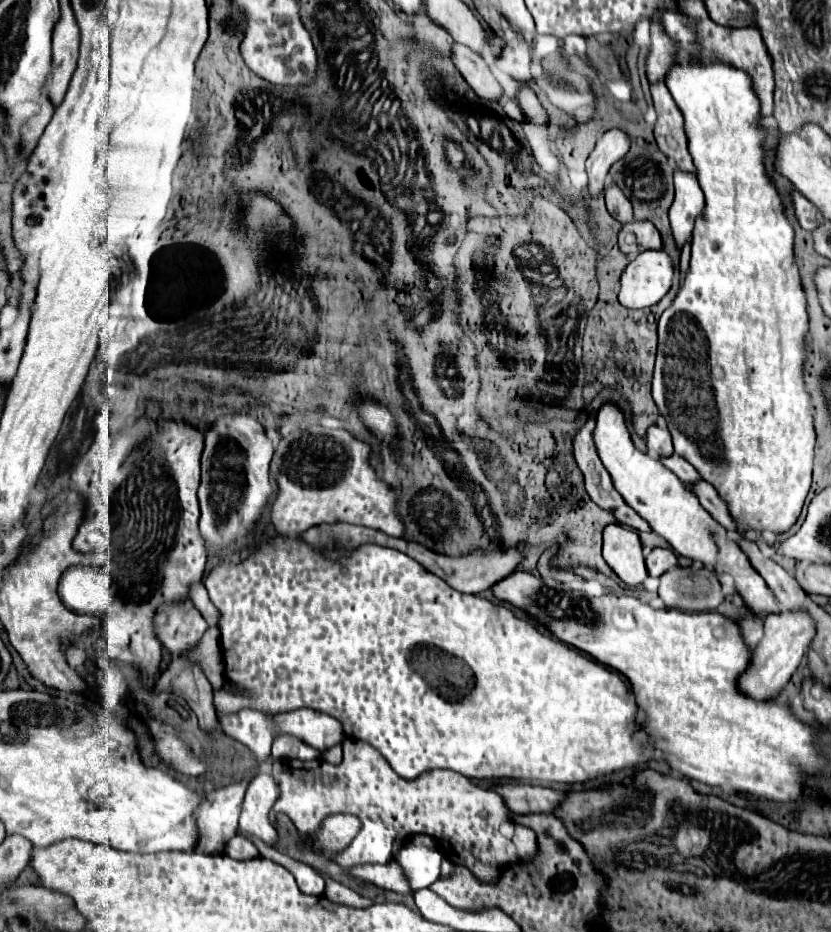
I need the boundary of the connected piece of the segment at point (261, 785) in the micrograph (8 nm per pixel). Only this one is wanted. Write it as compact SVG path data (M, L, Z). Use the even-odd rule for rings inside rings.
M259 773L256 776L258 777L252 780L242 801L238 831L258 837L268 847L276 847L278 833L268 823L268 811L276 801L278 787L271 775Z

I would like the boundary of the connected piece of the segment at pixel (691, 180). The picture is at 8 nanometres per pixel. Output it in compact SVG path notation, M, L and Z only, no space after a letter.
M682 169L674 171L674 187L676 197L670 207L670 225L676 245L682 247L686 241L692 239L694 221L702 215L704 193L700 189L698 177L694 173L684 173Z

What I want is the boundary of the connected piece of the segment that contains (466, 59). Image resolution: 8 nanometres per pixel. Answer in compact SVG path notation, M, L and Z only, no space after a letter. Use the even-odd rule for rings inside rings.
M454 45L452 49L452 59L456 69L462 73L466 83L478 93L482 99L500 99L502 97L502 87L492 75L490 67L486 61L476 55L472 49L464 45Z

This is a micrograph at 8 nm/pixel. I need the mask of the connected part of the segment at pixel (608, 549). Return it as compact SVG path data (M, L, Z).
M618 523L604 529L604 561L610 569L630 587L640 587L648 571L644 567L642 545L636 531L630 531Z

